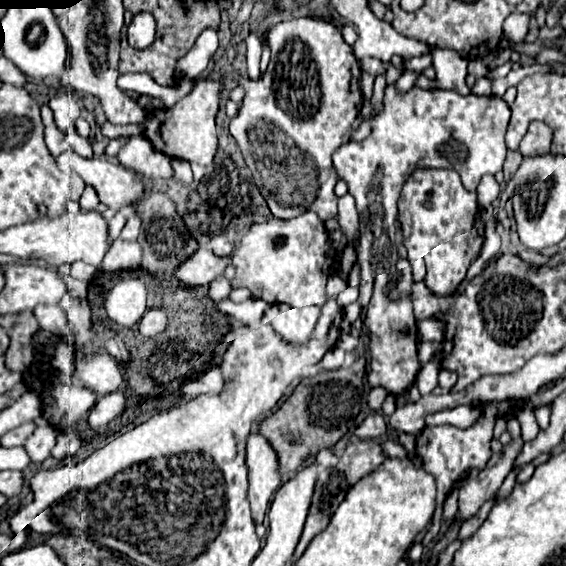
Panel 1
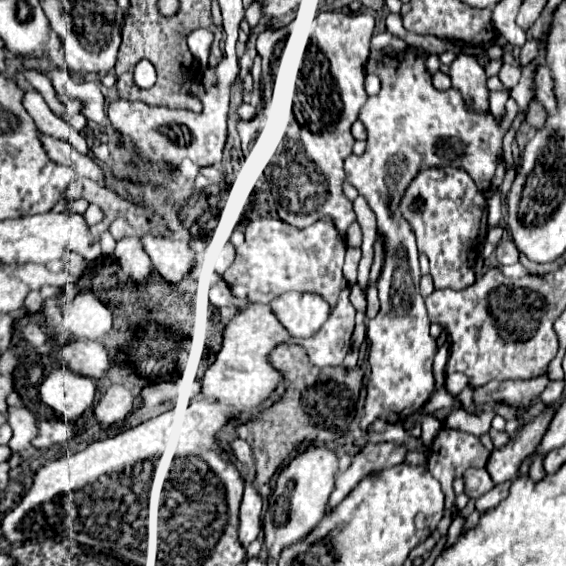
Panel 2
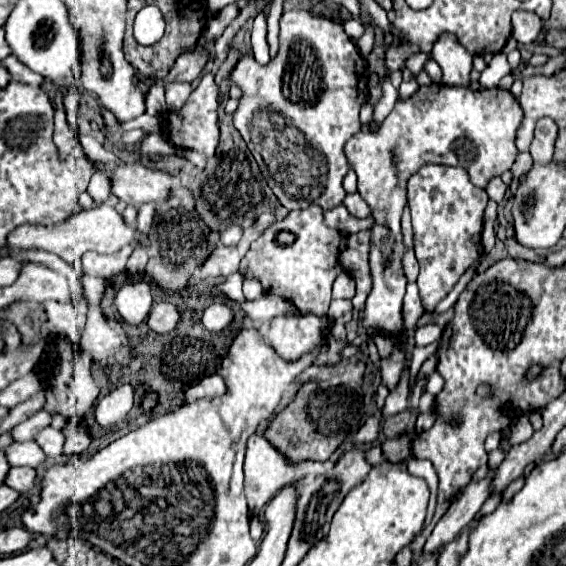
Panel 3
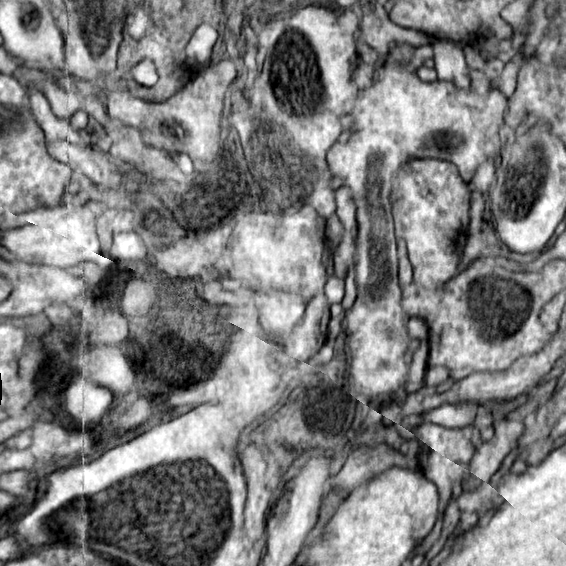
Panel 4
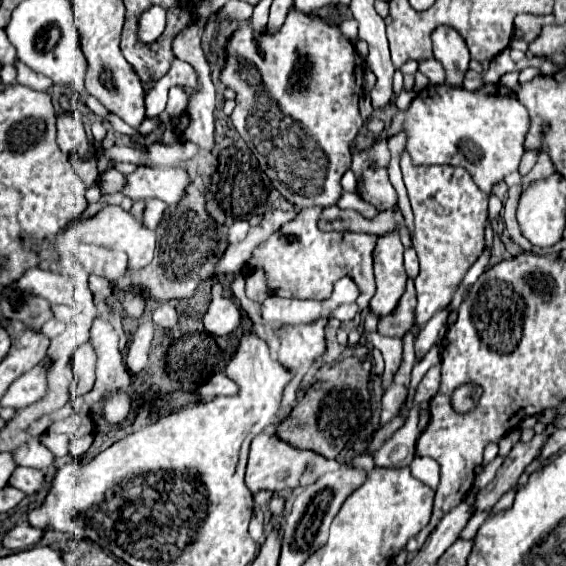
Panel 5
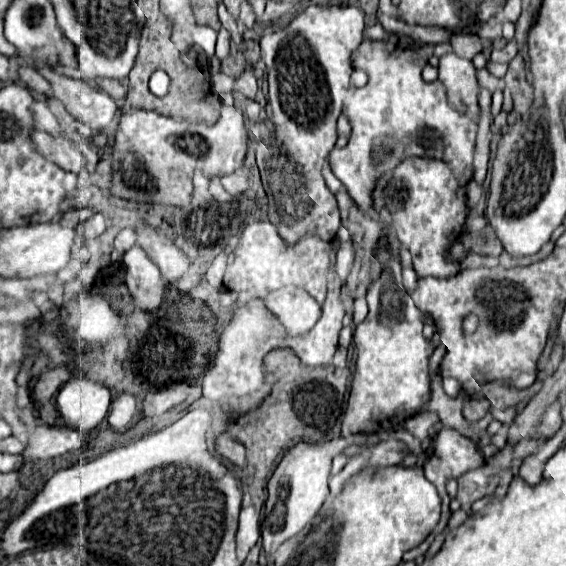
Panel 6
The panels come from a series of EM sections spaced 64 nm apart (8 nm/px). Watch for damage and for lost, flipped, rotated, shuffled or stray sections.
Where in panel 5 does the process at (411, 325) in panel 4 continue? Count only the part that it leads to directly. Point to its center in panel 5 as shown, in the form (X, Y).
(427, 339)

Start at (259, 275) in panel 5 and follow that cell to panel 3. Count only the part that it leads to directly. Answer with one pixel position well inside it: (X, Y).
(252, 289)

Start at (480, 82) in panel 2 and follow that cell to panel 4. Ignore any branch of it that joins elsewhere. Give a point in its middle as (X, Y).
(449, 56)

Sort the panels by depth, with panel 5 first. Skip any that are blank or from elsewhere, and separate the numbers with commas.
5, 3, 1, 4, 2, 6

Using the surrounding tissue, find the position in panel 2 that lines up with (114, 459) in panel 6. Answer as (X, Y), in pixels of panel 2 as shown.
(102, 451)

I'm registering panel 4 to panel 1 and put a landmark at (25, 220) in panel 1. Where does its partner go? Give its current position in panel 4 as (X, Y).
(23, 211)

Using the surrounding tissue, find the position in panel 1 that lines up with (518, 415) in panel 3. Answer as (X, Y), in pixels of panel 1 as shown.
(524, 411)

